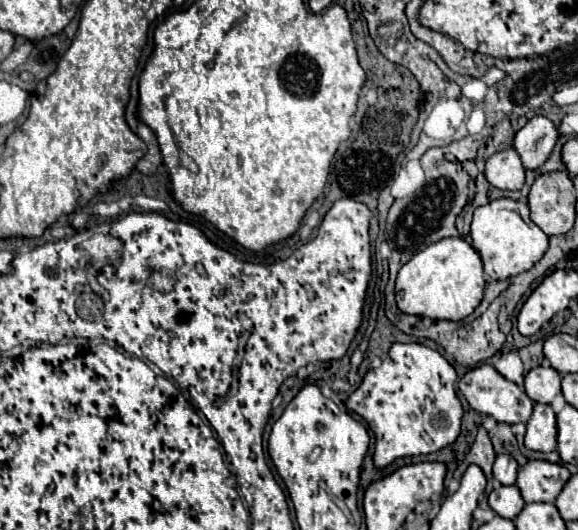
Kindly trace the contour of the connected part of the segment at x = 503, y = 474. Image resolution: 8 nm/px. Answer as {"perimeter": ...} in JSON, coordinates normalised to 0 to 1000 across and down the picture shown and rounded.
{"perimeter":[[[863,857],[860,868],[856,868],[856,875],[853,875],[853,898],[870,917],[891,913],[891,902],[894,902],[894,872],[881,857]]]}

